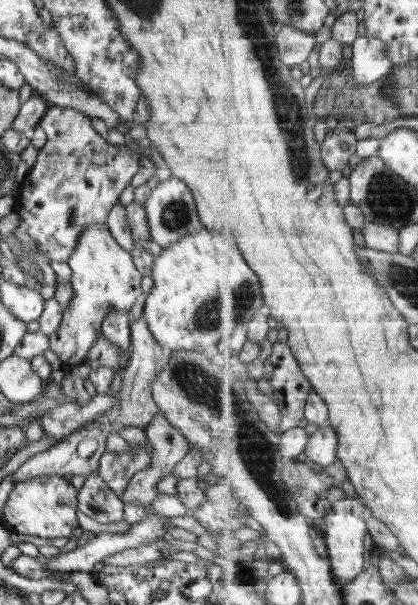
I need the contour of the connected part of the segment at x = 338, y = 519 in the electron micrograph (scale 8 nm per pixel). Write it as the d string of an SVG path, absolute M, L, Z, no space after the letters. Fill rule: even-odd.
M348 495L340 501L333 503L332 511L323 520L326 528L326 543L330 552L330 558L333 560L333 566L339 582L346 589L353 579L364 573L364 567L368 563L366 553L368 553L368 535L371 533L371 527L366 517L362 515L366 511L366 504L362 503L363 499L358 495Z

